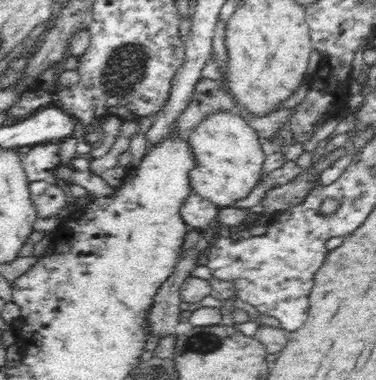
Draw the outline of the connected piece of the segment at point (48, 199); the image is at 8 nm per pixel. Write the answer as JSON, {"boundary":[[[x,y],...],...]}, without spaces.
{"boundary":[[[36,181],[29,184],[31,199],[39,218],[50,218],[58,215],[66,205],[64,185],[53,181]]]}

